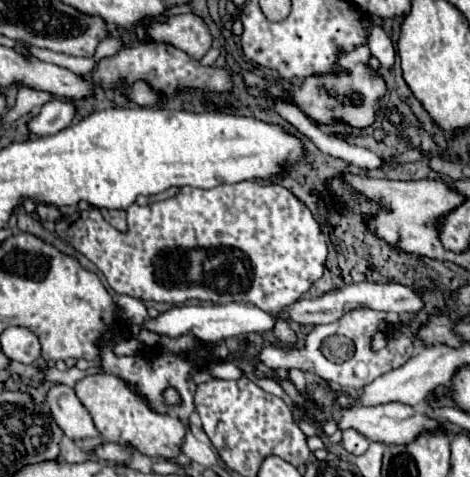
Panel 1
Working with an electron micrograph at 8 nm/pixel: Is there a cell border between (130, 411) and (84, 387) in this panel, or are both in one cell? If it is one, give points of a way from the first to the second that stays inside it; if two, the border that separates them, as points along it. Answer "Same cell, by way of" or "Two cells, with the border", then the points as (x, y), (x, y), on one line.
Same cell, by way of (108, 395)

